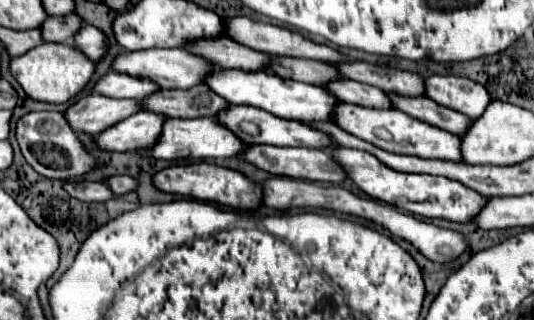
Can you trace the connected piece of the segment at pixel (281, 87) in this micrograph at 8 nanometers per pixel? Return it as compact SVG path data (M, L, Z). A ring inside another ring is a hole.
M215 70L205 78L211 90L223 96L233 104L247 104L261 110L269 110L271 114L285 120L301 120L301 122L333 122L333 110L339 104L337 96L329 94L329 90L297 80L287 80L275 76L271 72L243 72L243 70Z

